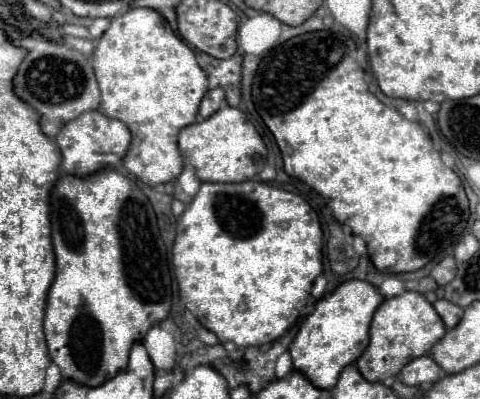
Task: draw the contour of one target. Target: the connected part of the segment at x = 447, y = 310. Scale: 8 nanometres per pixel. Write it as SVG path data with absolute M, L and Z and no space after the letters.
M436 300L436 302L434 302L434 308L436 308L436 312L442 316L446 328L456 326L456 324L460 322L462 314L464 314L464 310L462 310L460 306L456 306L456 304L448 302L448 300Z

